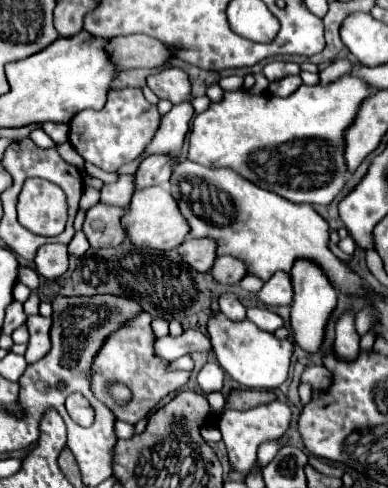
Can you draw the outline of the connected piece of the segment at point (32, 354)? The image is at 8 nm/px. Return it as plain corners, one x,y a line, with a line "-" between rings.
32,315
28,317
26,325
30,331
30,341
28,341
28,351
24,357
28,363
34,363
34,361
40,361
50,351
52,319
46,319
42,315

